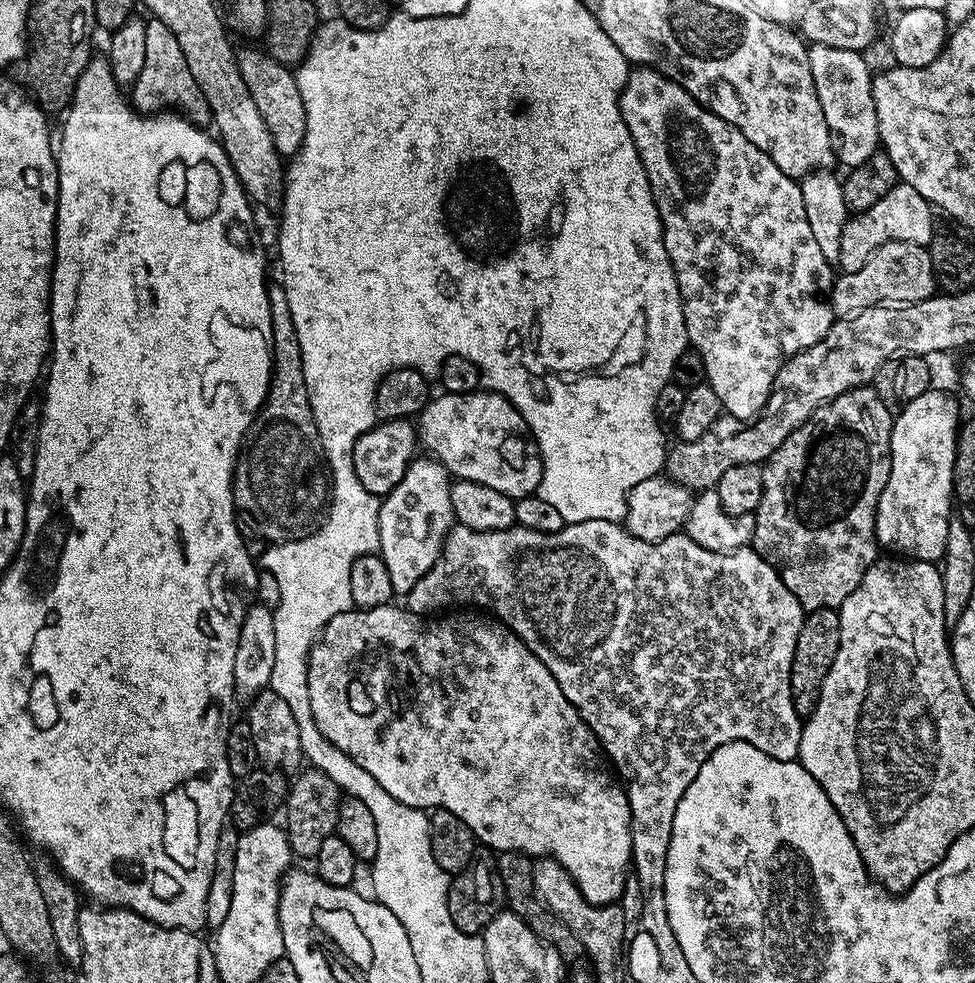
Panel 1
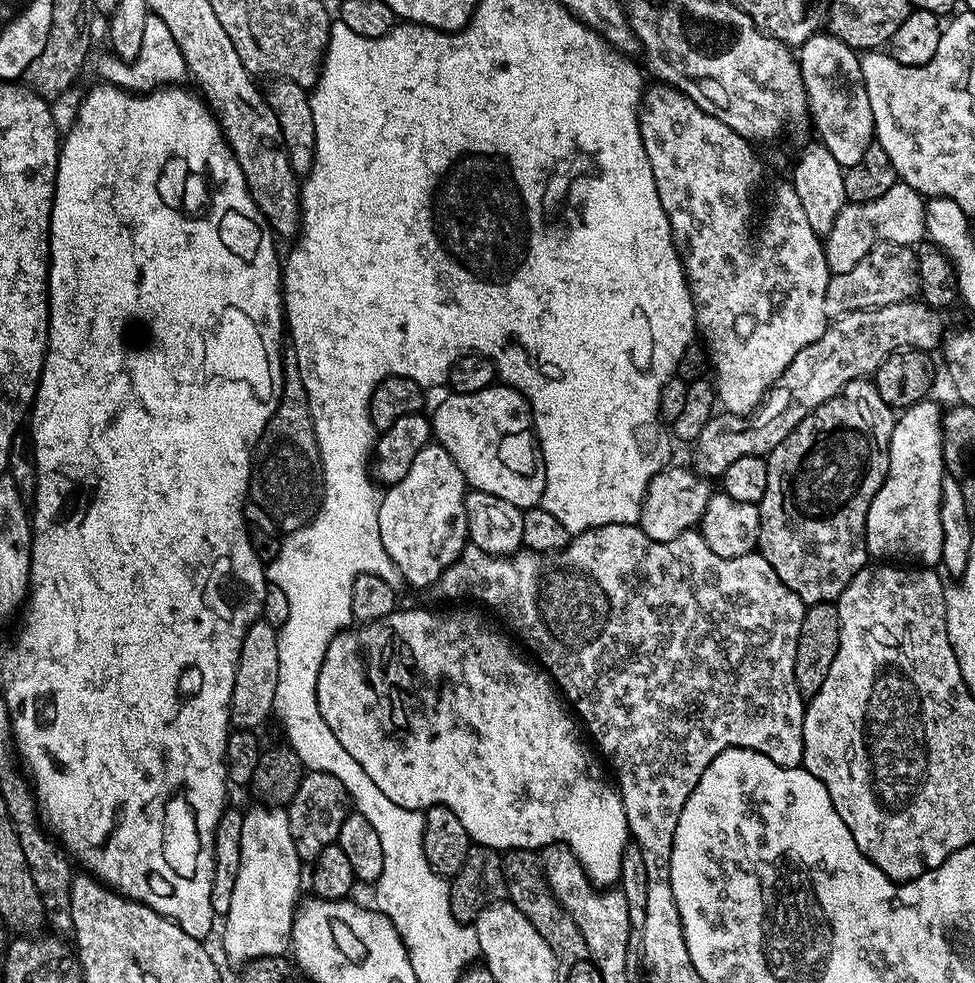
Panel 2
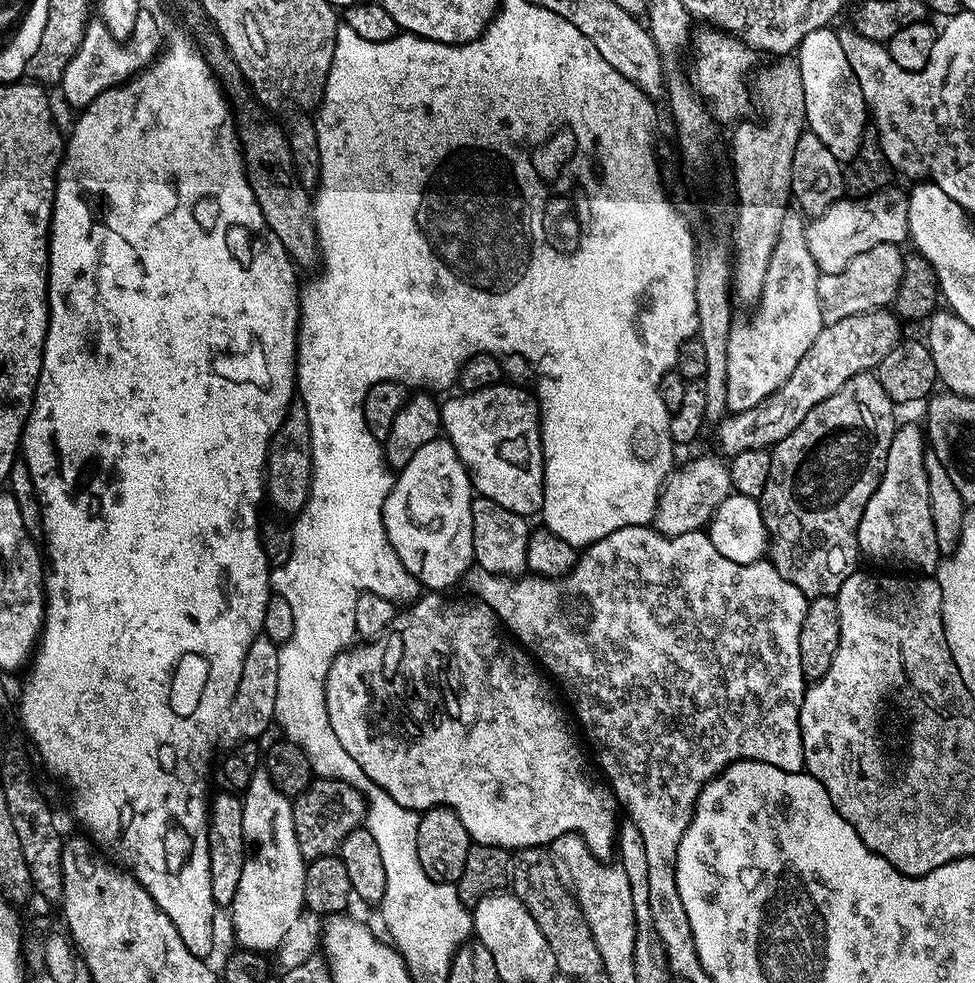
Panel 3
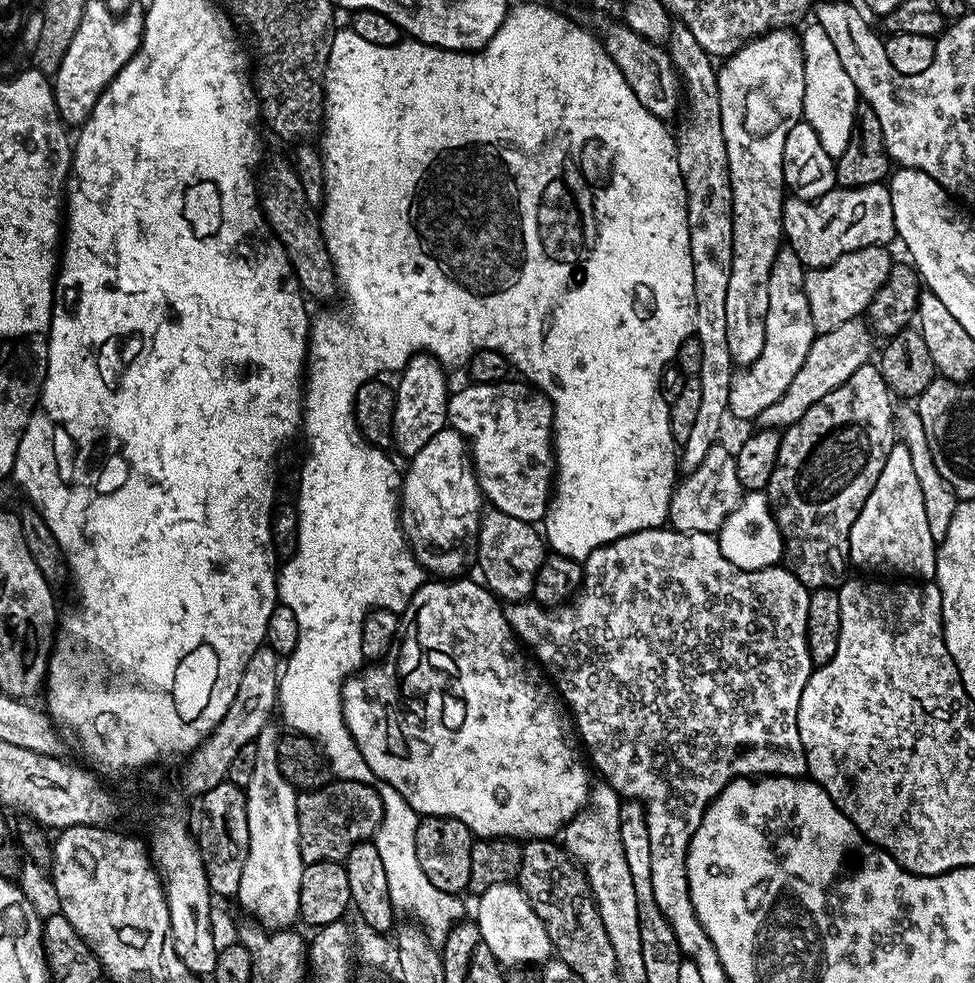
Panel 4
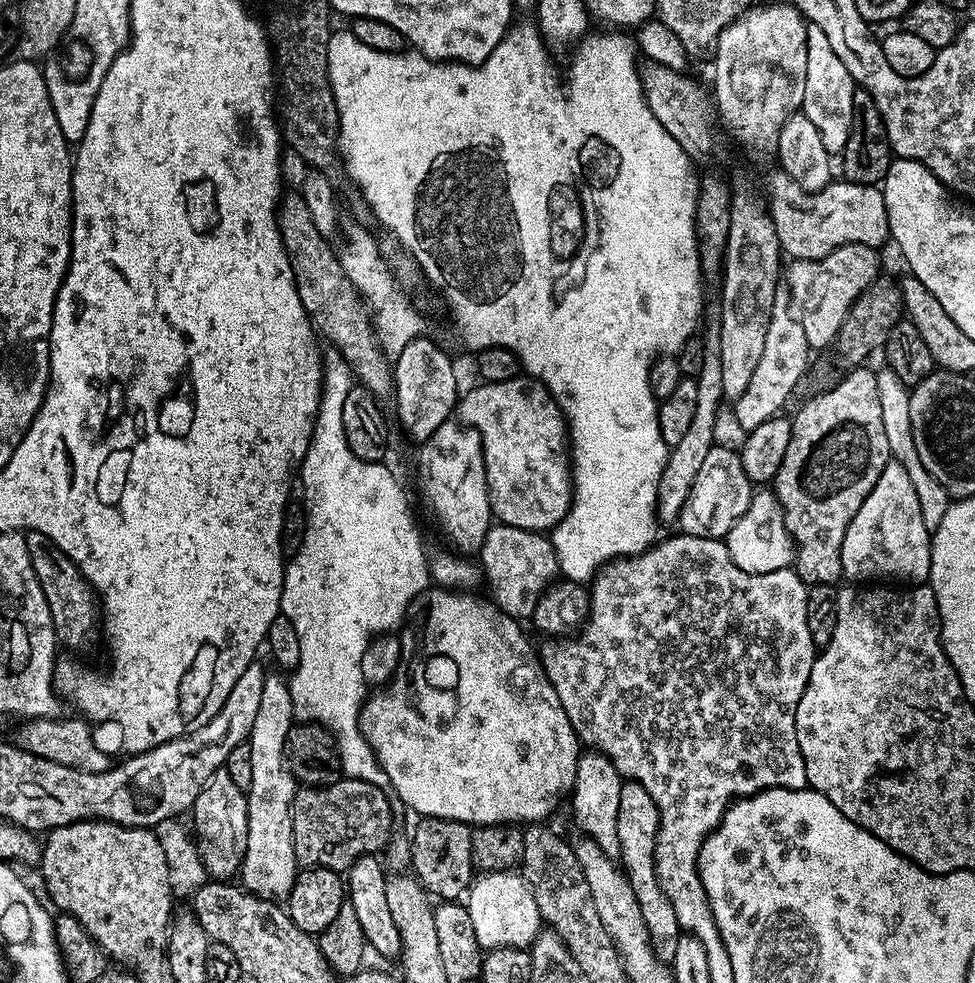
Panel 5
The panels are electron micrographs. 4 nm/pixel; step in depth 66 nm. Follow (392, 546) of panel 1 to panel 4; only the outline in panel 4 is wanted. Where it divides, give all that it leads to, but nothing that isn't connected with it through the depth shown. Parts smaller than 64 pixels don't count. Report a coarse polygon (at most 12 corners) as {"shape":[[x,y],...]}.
{"shape":[[468,441],[407,461],[400,526],[425,573],[456,578],[480,531]]}

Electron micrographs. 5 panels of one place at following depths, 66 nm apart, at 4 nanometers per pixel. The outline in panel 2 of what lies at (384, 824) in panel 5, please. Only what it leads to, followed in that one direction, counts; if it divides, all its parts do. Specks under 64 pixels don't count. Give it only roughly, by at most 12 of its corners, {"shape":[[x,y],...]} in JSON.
{"shape":[[305,771],[286,805],[302,862],[335,844],[350,801],[325,772]]}

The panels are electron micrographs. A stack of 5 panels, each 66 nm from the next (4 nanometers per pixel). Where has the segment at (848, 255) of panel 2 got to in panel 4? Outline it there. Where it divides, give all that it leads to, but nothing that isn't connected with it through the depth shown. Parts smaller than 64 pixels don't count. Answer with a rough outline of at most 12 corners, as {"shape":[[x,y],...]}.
{"shape":[[885,183],[789,195],[784,240],[808,270],[896,237]]}

